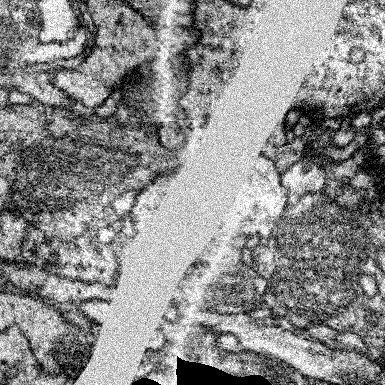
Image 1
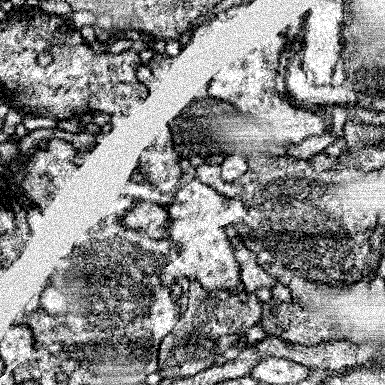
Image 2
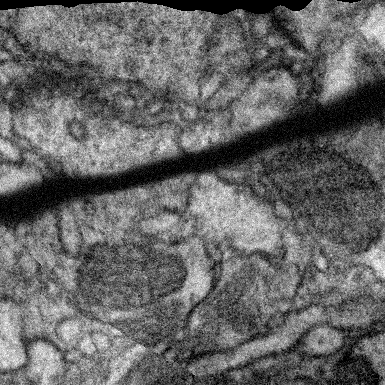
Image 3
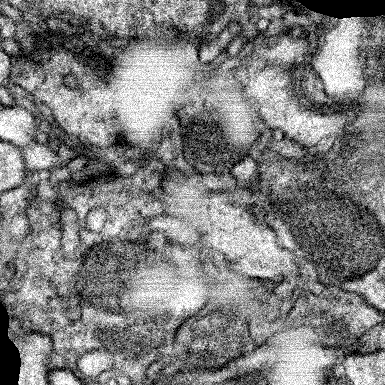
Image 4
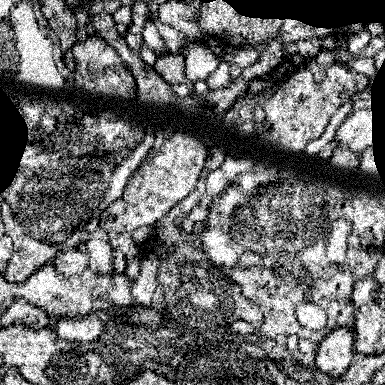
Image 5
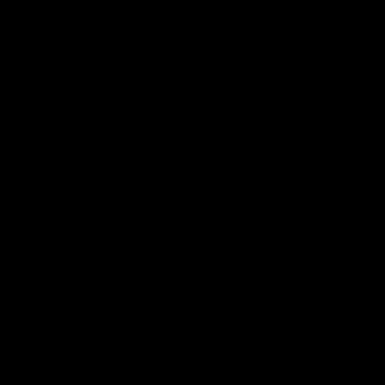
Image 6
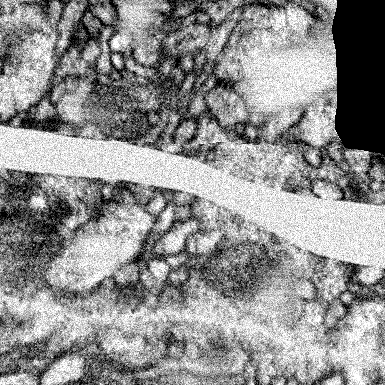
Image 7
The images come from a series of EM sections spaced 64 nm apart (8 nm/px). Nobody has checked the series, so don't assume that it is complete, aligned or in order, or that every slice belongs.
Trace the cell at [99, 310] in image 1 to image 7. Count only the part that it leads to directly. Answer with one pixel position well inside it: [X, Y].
[69, 368]

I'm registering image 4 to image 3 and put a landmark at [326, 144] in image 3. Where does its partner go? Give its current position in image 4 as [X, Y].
[336, 186]

